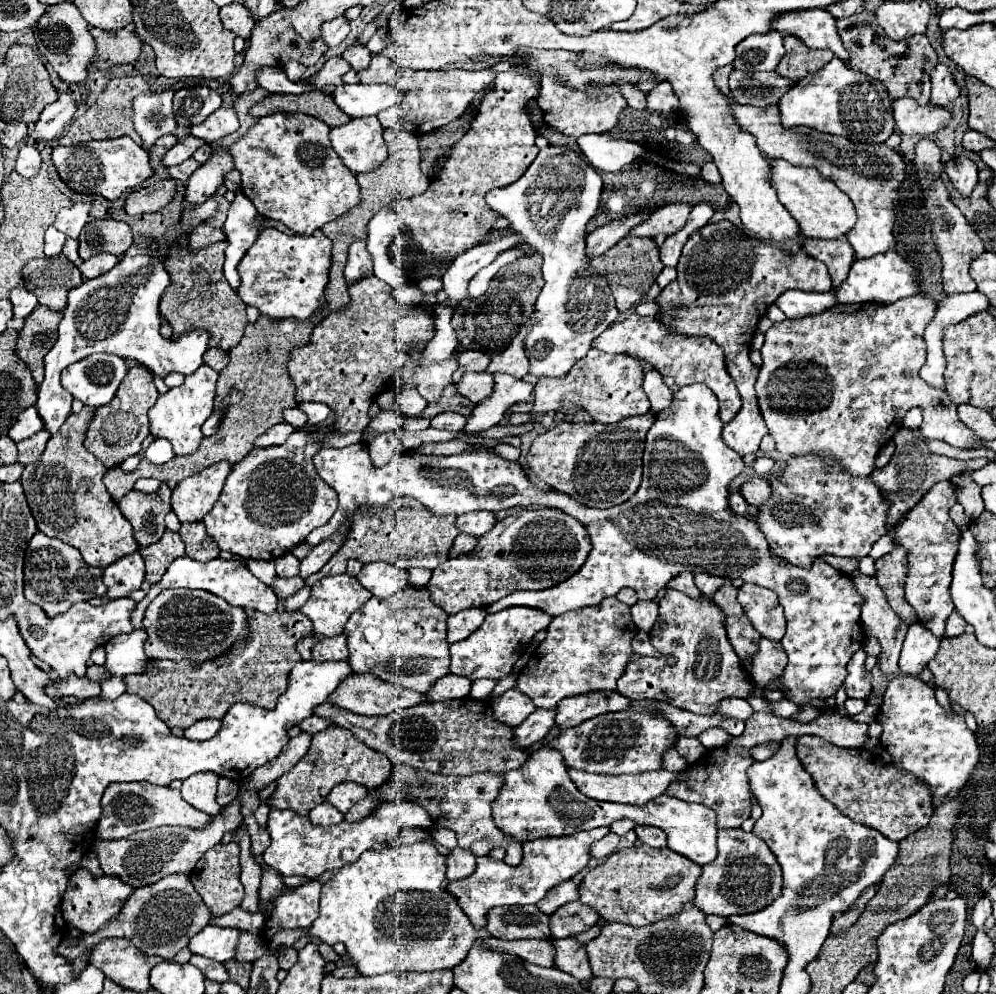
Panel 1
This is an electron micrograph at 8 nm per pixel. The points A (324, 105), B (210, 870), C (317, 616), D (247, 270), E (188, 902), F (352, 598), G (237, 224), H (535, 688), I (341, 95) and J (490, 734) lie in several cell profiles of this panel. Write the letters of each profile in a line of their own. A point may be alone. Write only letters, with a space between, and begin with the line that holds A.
A
B
C F
D
E
G
H
I
J

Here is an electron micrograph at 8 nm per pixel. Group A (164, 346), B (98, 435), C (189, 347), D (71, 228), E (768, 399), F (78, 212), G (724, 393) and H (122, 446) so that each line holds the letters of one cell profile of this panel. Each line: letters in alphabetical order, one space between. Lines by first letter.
A C
B H
D F
E
G

